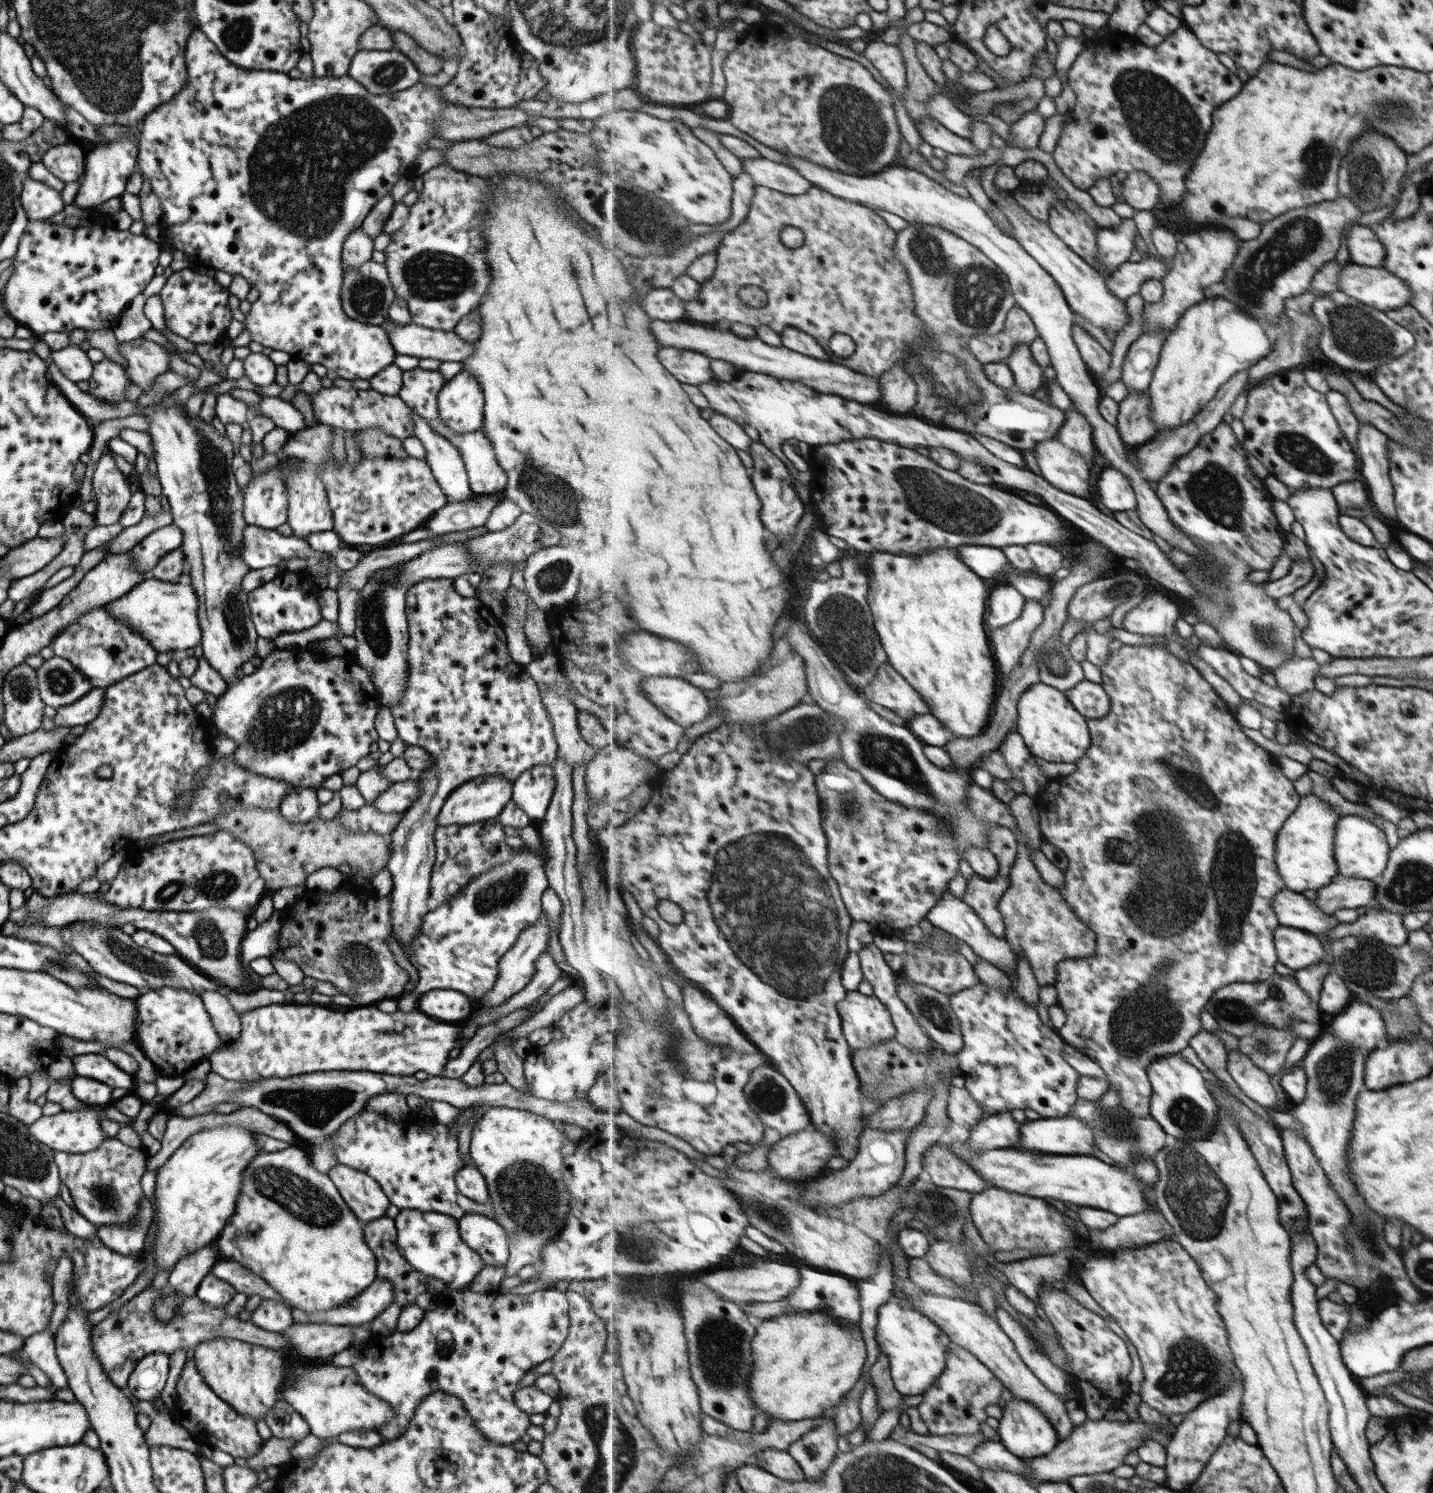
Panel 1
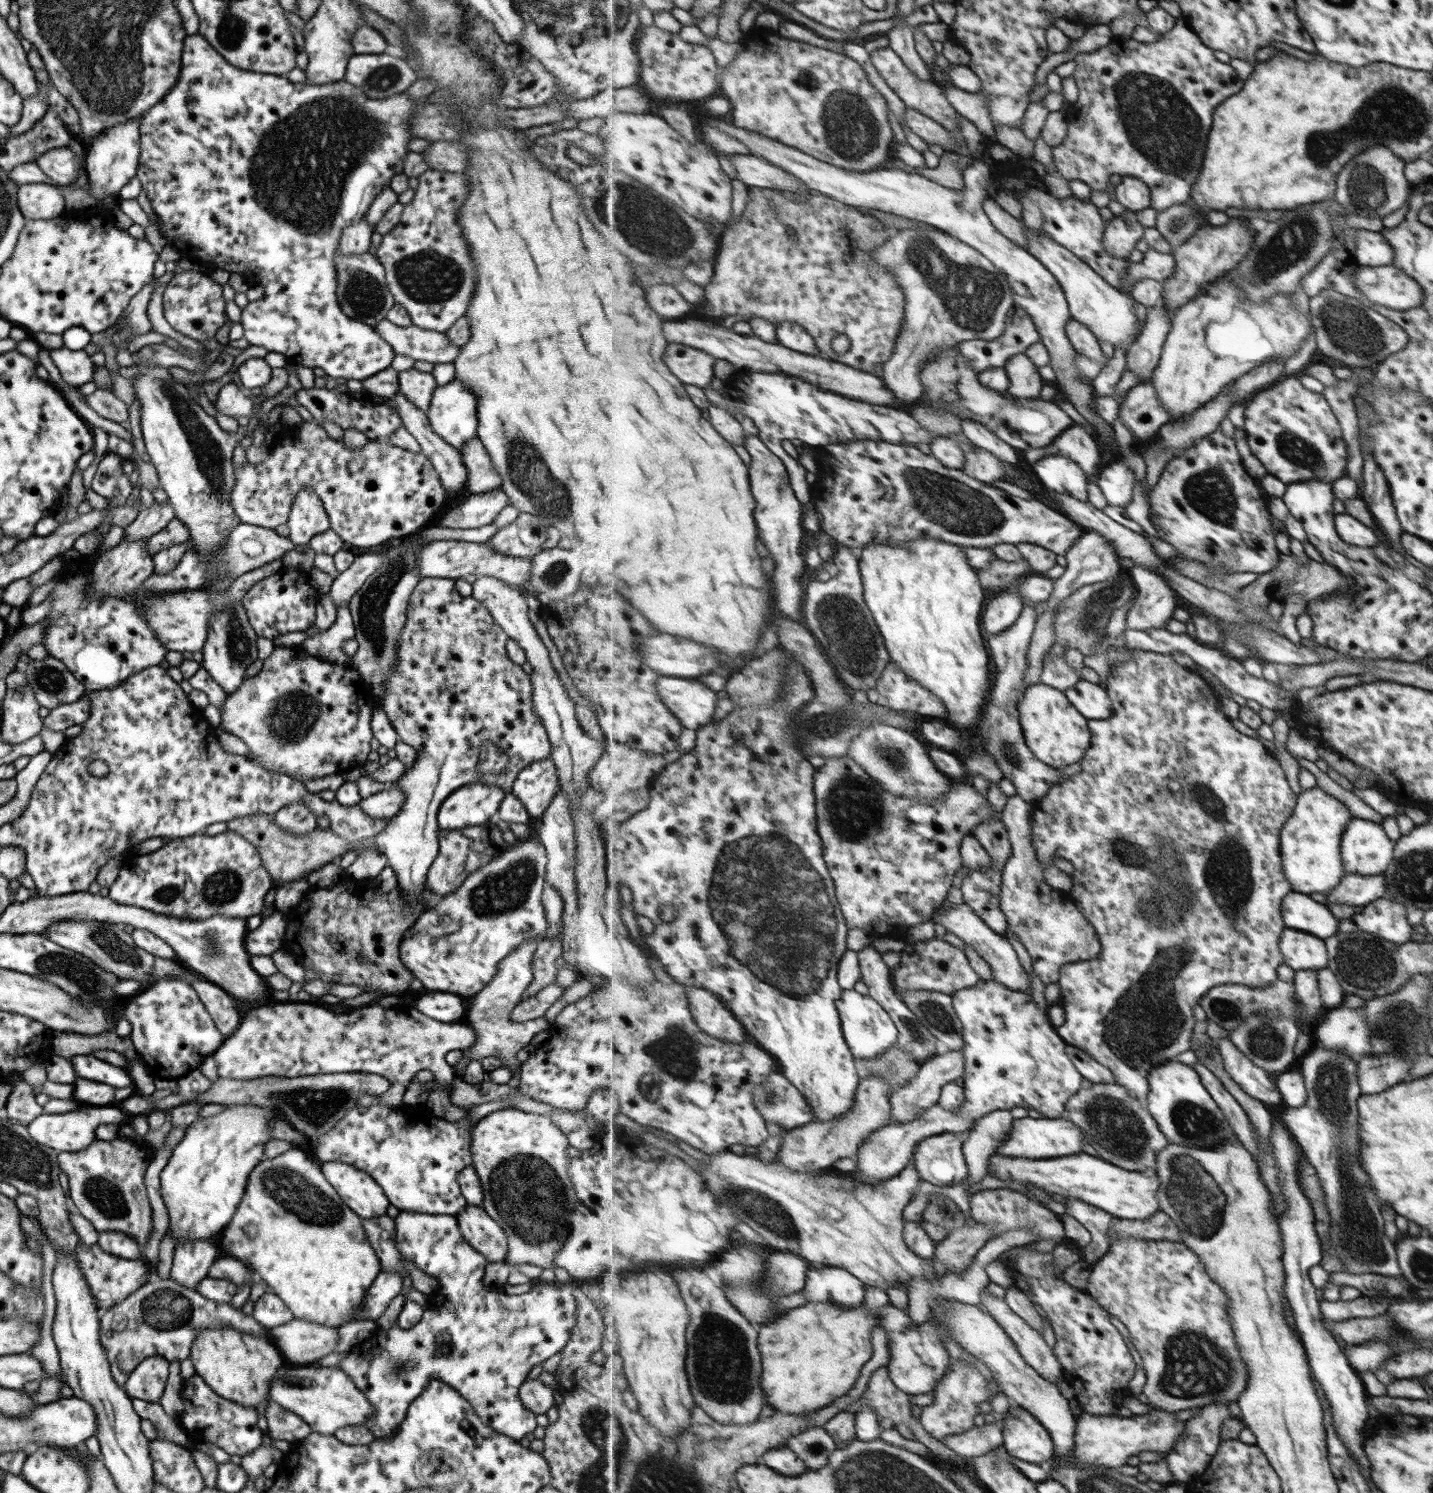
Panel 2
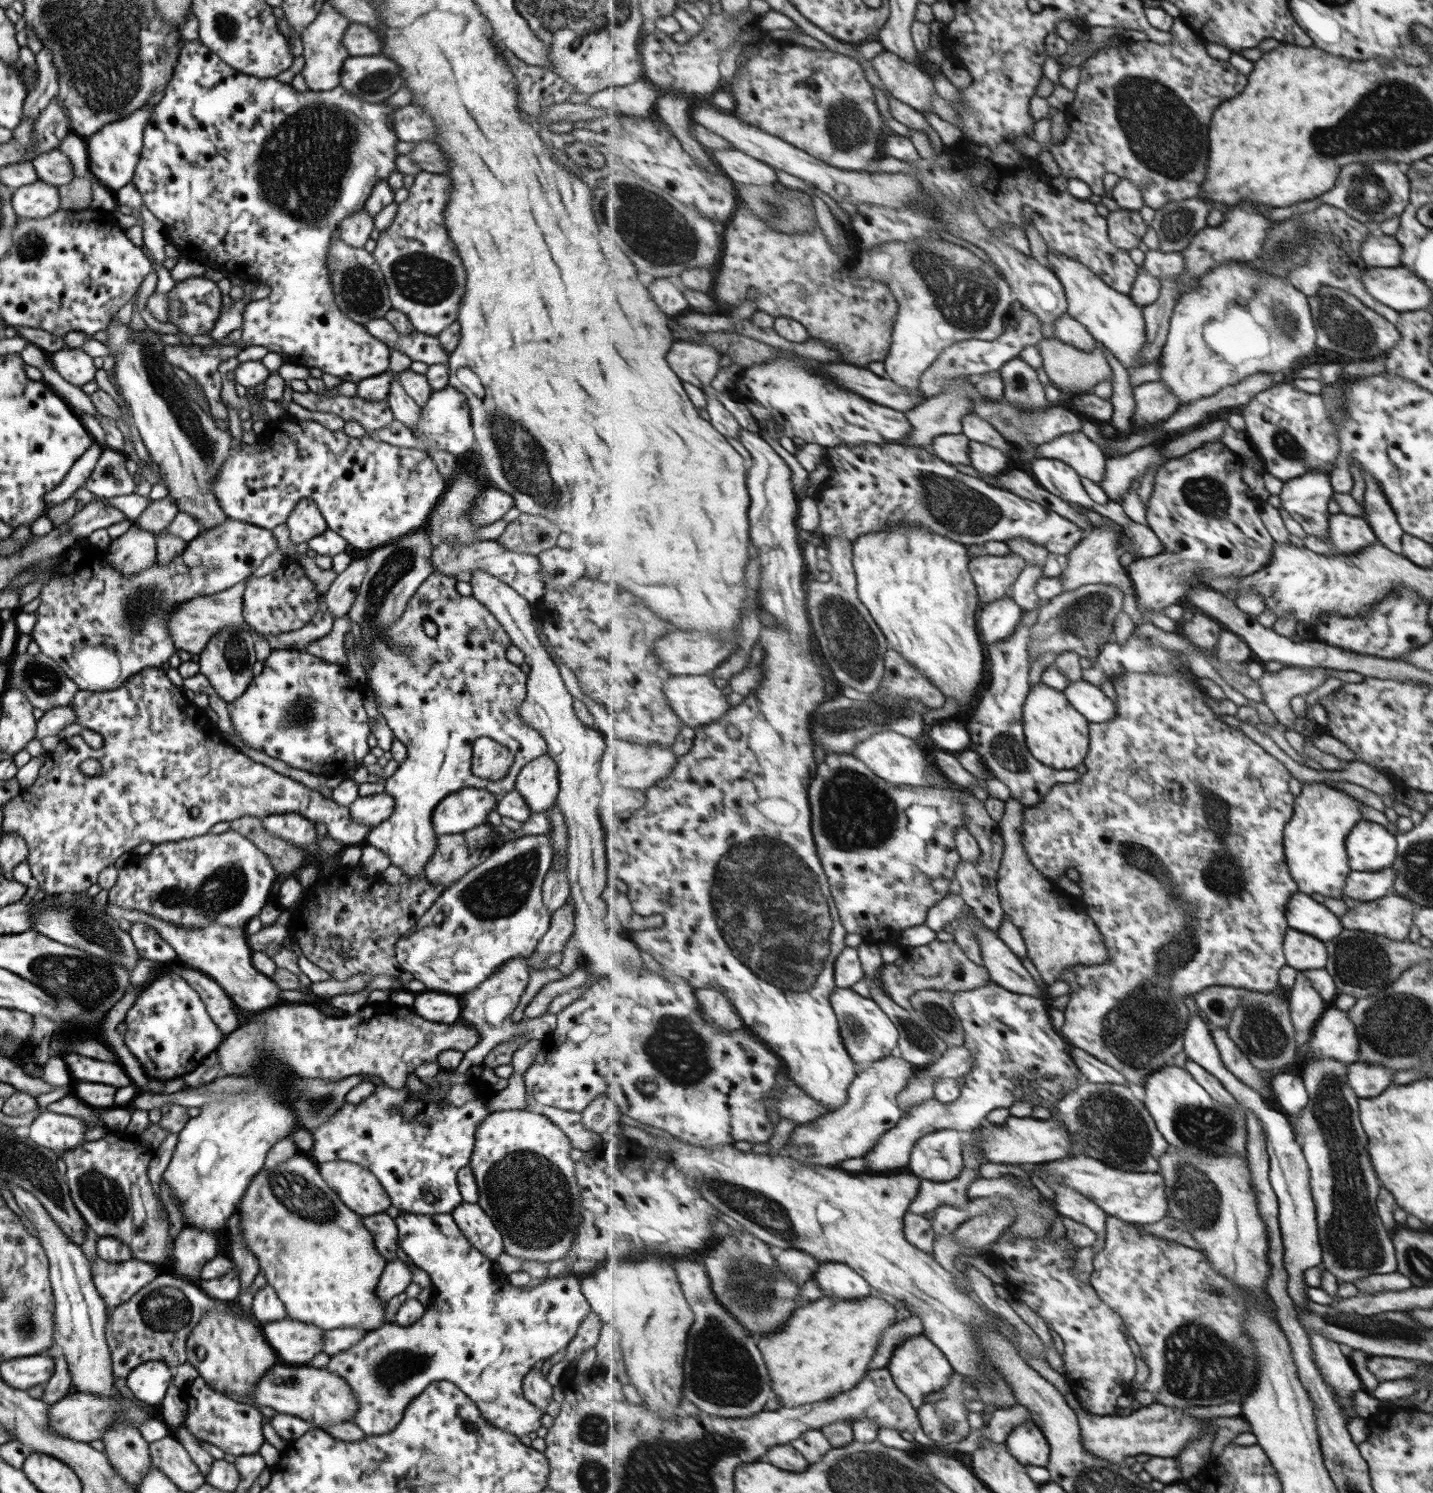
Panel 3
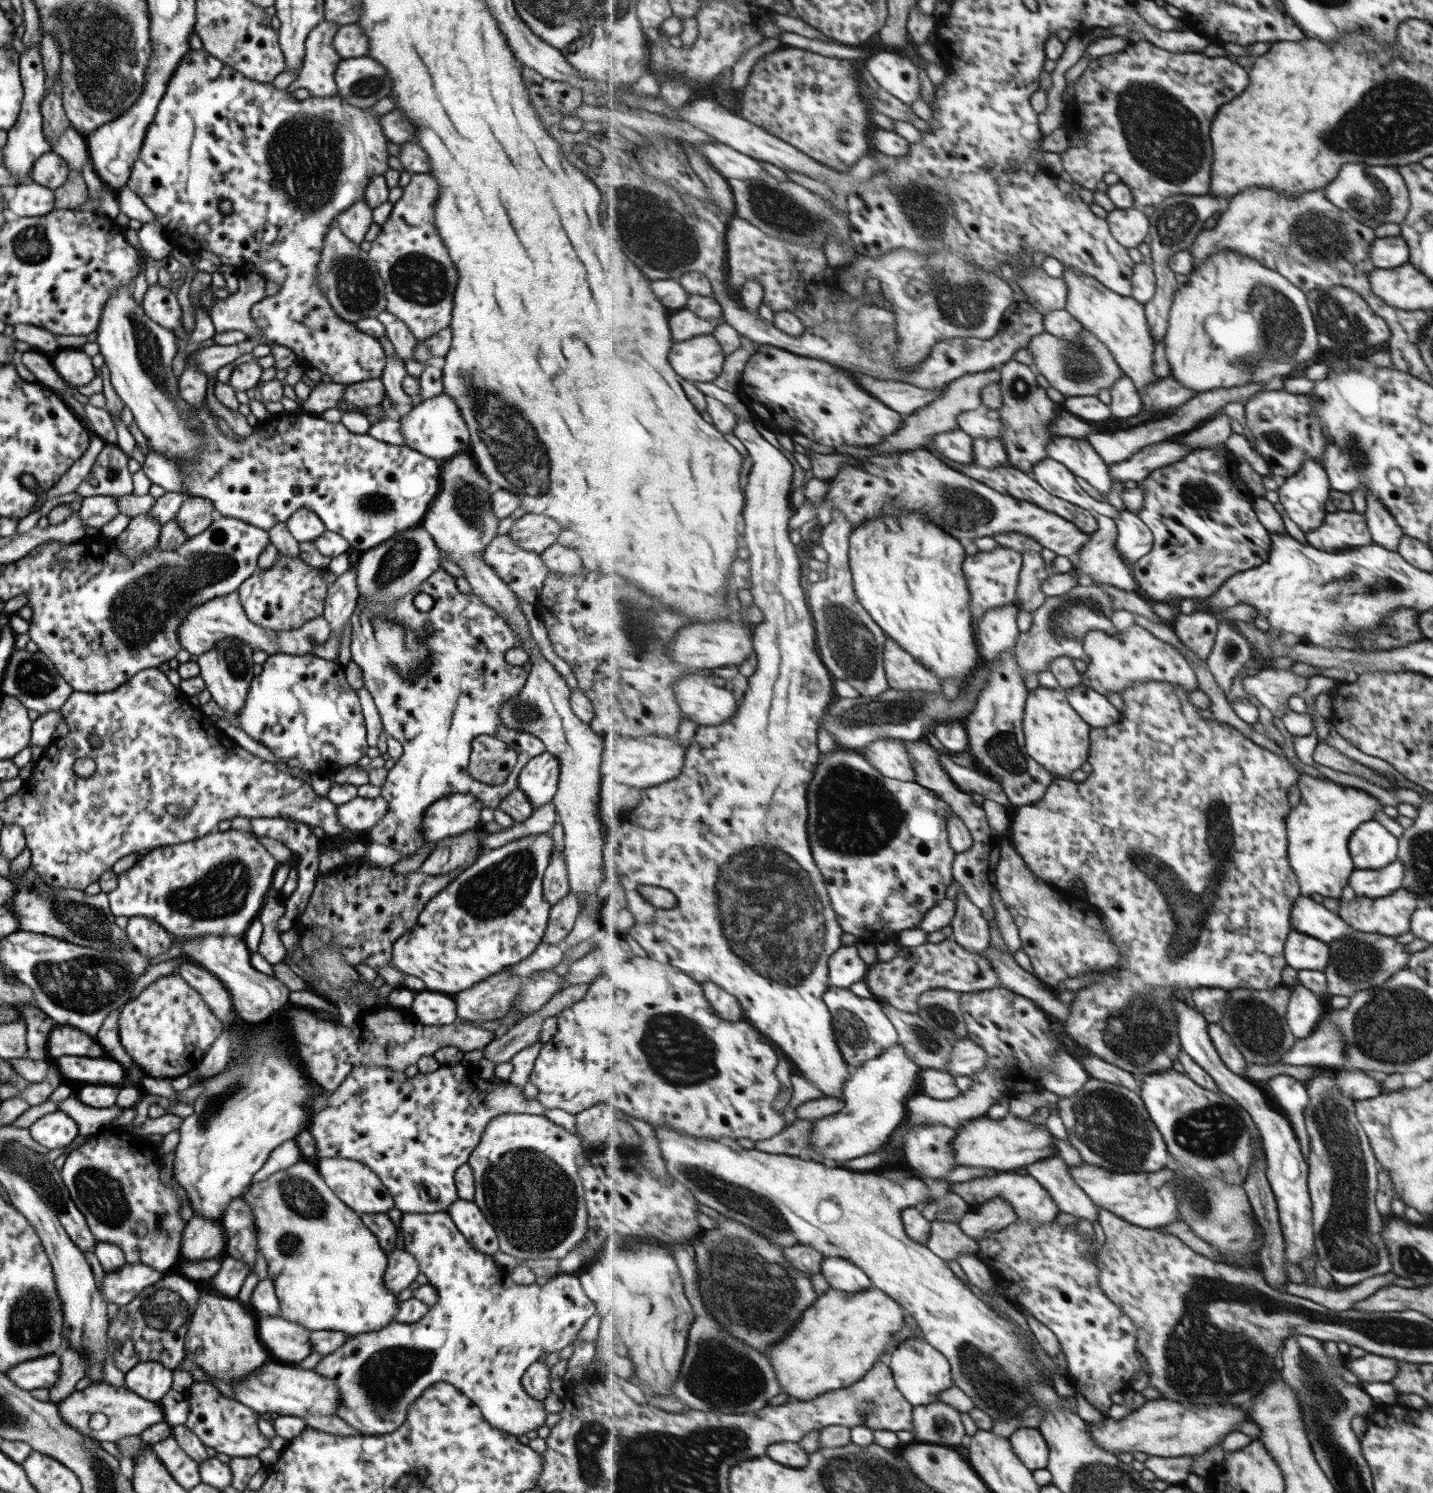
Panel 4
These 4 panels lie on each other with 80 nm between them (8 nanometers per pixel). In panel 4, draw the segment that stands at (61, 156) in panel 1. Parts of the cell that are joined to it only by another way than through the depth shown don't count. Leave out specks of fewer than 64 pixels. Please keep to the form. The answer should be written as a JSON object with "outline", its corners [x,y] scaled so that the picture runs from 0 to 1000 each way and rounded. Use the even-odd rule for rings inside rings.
{"outline":[[[36,100],[27,104],[22,110],[20,118],[22,122],[34,127],[44,124],[47,116],[47,110]]]}

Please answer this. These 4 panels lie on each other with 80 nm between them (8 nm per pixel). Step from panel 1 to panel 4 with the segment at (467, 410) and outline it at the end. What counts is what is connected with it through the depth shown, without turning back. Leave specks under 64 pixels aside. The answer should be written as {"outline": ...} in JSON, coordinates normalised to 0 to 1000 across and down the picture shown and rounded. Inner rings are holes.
{"outline":[[[307,263],[293,269],[287,273],[287,275],[278,282],[281,298],[295,304],[295,306],[312,308],[327,300],[327,291],[326,291],[323,279],[319,275],[316,267],[313,267],[312,264]]]}

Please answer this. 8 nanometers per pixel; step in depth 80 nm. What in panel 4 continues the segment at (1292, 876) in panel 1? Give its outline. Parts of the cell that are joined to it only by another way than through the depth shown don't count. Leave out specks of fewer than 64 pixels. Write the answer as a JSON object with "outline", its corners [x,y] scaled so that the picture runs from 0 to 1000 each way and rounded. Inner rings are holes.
{"outline":[[[910,518],[906,519],[904,527],[906,530],[906,538],[903,539],[904,543],[900,543],[901,548],[897,548],[897,559],[901,559],[901,583],[906,589],[906,597],[909,600],[921,599],[922,601],[934,602],[936,596],[940,593],[945,583],[940,567],[941,561],[950,551],[956,550],[959,544],[964,543],[964,540],[961,535],[950,528],[936,526],[928,522],[915,521]]]}

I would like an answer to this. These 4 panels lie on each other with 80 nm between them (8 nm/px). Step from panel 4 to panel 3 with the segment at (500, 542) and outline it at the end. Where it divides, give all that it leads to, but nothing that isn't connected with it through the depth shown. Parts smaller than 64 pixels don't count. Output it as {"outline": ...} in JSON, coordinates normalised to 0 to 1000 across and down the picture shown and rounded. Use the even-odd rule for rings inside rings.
{"outline":[[[347,362],[334,362],[327,364],[327,366],[304,362],[304,366],[300,370],[300,378],[301,383],[307,383],[315,386],[318,386],[320,383],[329,384],[331,381],[336,382],[356,392],[361,398],[366,400],[366,402],[370,405],[373,405],[380,396],[380,392],[377,389],[377,378],[374,372],[352,368],[351,365],[347,364]]]}

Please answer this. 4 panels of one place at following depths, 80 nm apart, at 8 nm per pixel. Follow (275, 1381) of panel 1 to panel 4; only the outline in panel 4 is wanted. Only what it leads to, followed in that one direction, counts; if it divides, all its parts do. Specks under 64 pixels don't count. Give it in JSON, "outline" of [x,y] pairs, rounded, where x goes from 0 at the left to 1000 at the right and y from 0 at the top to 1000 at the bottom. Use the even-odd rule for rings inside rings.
{"outline":[[[149,863],[140,865],[128,896],[128,910],[150,924],[164,926],[177,920],[188,910],[180,897],[179,881],[172,880],[165,869],[151,867]]]}

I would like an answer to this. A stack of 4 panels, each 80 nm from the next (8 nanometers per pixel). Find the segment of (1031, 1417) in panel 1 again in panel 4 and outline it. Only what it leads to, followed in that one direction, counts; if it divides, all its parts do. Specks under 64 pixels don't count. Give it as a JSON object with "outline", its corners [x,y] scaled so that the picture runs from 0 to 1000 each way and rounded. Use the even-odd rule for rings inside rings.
{"outline":[[[713,956],[705,963],[710,976],[720,985],[731,984],[733,981],[733,969],[725,957]]]}

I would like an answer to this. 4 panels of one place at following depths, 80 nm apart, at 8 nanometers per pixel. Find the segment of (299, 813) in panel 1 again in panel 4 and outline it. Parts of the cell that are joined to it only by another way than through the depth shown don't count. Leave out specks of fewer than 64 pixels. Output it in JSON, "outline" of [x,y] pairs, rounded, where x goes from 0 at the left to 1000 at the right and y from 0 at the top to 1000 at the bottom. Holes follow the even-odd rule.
{"outline":[[[174,548],[175,557],[179,561],[186,561],[196,564],[200,567],[202,569],[206,571],[207,576],[206,581],[207,581],[207,591],[206,597],[203,598],[200,603],[197,613],[193,616],[193,625],[196,626],[202,623],[204,621],[206,616],[212,611],[214,604],[216,601],[217,596],[220,593],[220,588],[223,586],[222,584],[222,573],[223,562],[218,559],[218,555],[211,551],[206,551],[203,549],[198,548]]]}

